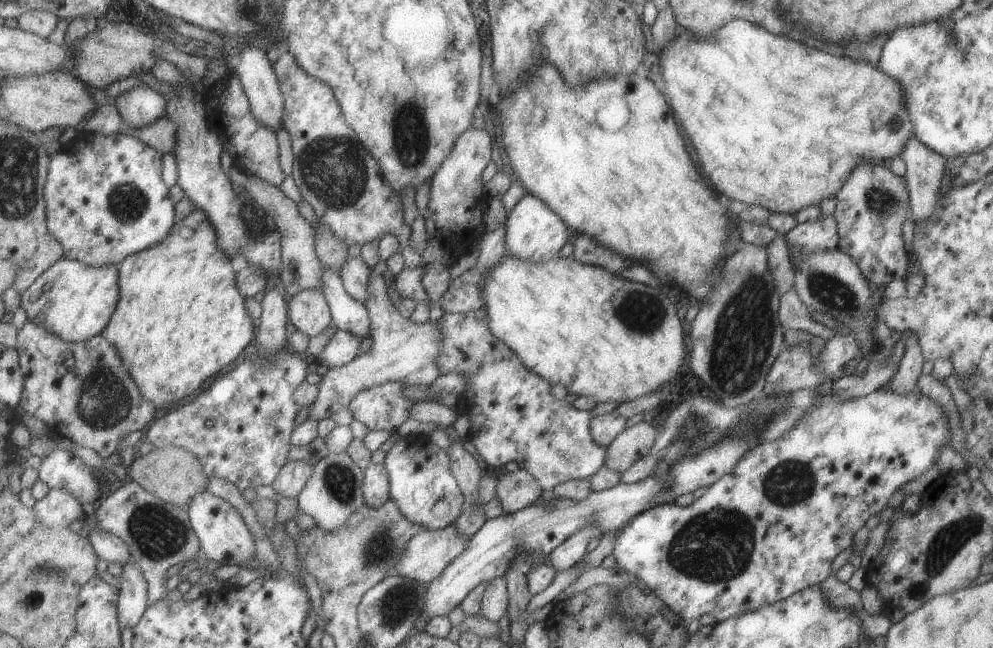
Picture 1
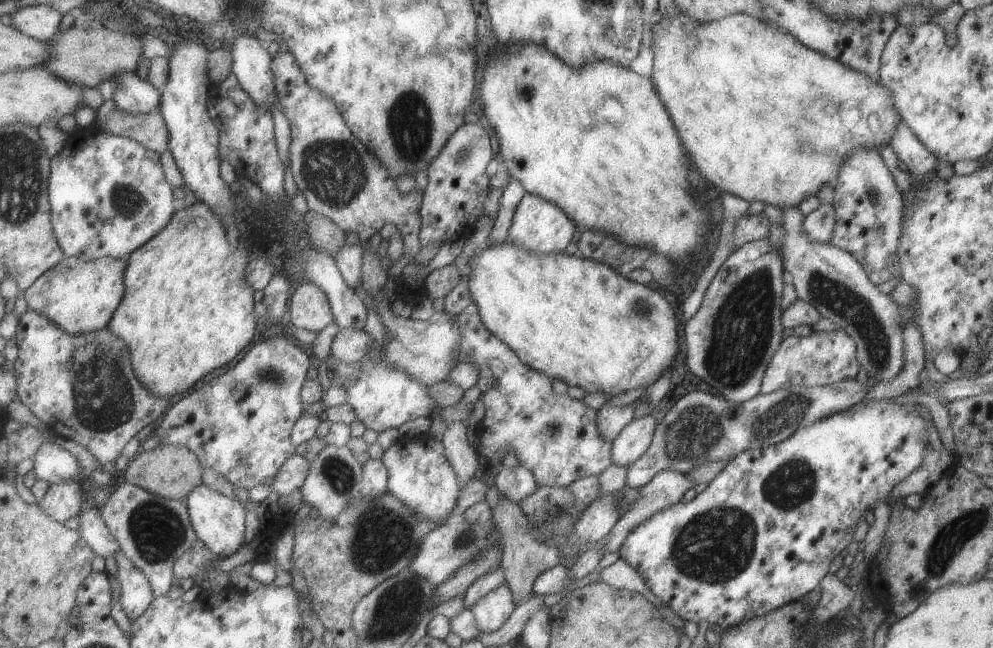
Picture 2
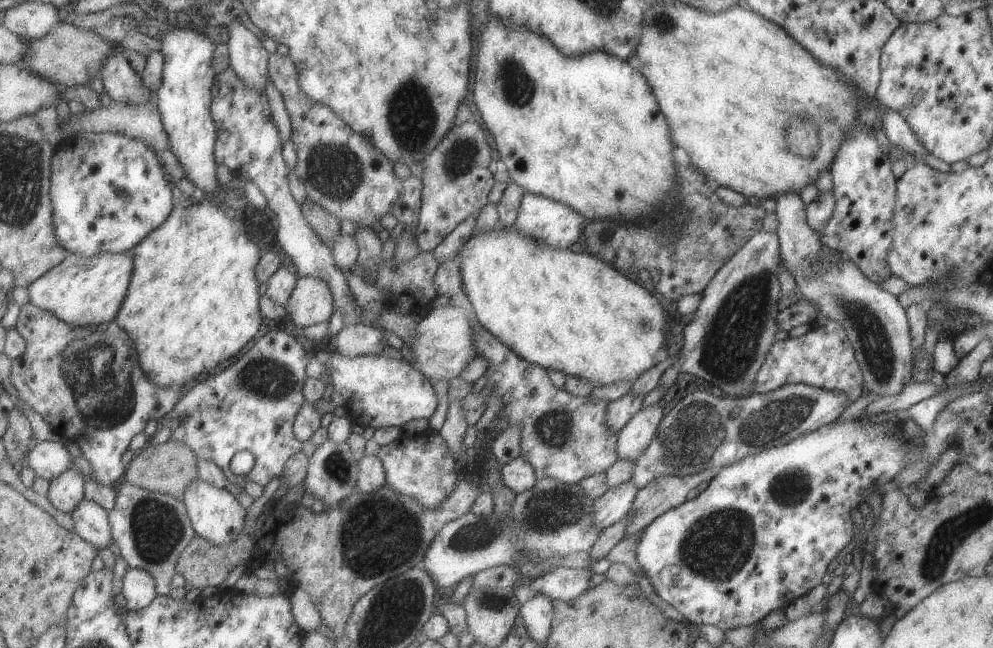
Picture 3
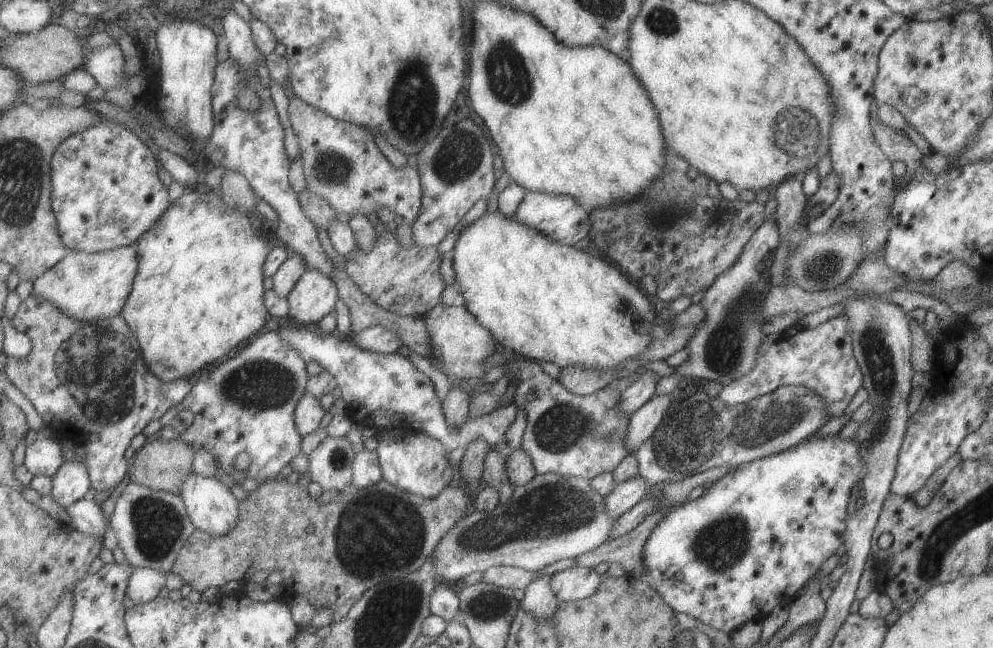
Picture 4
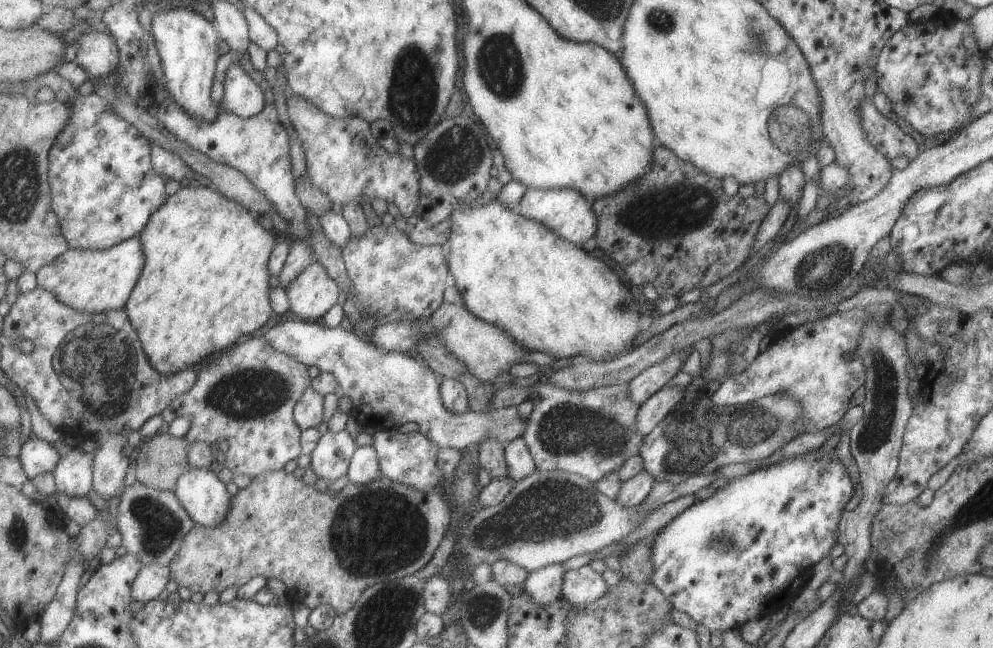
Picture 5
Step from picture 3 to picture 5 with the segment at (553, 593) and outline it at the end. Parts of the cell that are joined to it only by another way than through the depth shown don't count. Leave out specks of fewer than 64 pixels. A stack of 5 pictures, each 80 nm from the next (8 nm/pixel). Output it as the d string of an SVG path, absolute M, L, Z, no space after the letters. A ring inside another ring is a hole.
M585 564L562 574L560 598L571 606L587 604L599 599L607 588L601 573L597 573L589 567L589 564Z

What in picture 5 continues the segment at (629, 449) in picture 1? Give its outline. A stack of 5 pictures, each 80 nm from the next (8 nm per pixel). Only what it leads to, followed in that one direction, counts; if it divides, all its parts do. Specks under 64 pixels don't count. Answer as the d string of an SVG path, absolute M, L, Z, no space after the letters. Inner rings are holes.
M667 384L638 406L635 428L644 437L679 402L683 388Z

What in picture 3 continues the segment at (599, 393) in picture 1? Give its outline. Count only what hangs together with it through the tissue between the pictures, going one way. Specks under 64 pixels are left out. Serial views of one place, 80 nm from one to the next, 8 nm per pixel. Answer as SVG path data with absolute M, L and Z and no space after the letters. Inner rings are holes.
M498 224L493 228L492 232L477 235L468 240L460 252L463 261L461 276L463 278L463 288L468 294L467 300L476 308L478 319L481 324L488 328L499 340L502 340L509 348L513 349L523 360L528 360L531 364L539 365L545 370L557 370L563 372L564 375L581 378L592 386L603 386L617 382L634 380L645 370L649 370L659 362L660 358L667 350L665 341L665 330L667 330L667 322L665 321L667 313L659 304L659 300L651 292L647 291L643 286L632 282L623 277L615 270L614 266L607 264L604 260L589 253L575 253L568 249L552 249L546 244L533 240L524 233L519 232L517 228L501 229Z

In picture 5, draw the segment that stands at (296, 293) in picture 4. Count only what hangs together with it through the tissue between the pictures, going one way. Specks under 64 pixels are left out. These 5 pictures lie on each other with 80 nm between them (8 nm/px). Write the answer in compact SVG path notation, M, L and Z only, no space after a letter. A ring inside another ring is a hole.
M319 261L306 268L285 292L295 316L313 322L321 321L341 296L340 284Z

